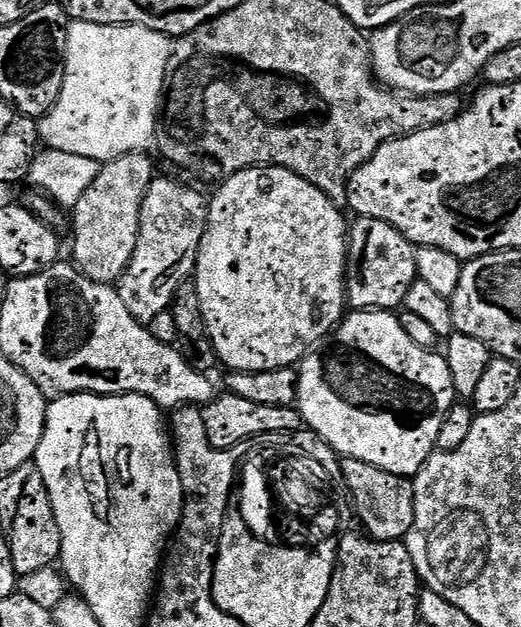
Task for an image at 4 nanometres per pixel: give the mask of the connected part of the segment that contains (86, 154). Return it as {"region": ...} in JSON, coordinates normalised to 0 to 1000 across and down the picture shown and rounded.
{"region":[[[136,33],[127,61],[119,144],[106,169],[73,191],[83,234],[194,258],[290,238],[299,220],[299,190],[307,185],[315,158],[319,105],[330,91],[332,75],[332,59],[280,41]]]}

